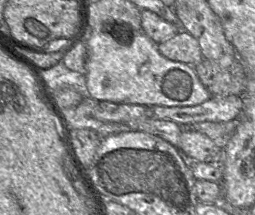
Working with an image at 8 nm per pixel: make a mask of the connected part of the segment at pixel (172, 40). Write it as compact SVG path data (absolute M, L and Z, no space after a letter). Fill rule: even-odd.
M180 30L174 36L162 41L157 48L167 59L190 66L203 59L198 41L185 30Z

